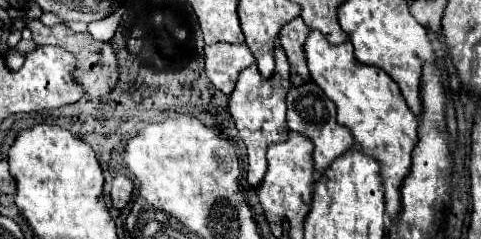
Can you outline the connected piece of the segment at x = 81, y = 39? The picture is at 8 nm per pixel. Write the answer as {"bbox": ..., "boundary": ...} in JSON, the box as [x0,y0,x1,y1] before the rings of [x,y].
{"bbox":[26,20,120,96],"boundary":[[[26,20],[26,28],[32,30],[32,40],[38,46],[40,44],[60,46],[60,48],[64,48],[64,50],[68,50],[68,52],[72,52],[76,56],[76,60],[78,60],[78,72],[74,72],[74,78],[86,90],[86,94],[90,94],[90,96],[104,96],[104,94],[112,92],[114,86],[118,84],[118,78],[120,78],[118,60],[116,60],[114,48],[108,42],[98,42],[98,40],[90,38],[90,34],[76,34],[76,32],[72,32],[64,24],[48,28],[40,20]]]}

